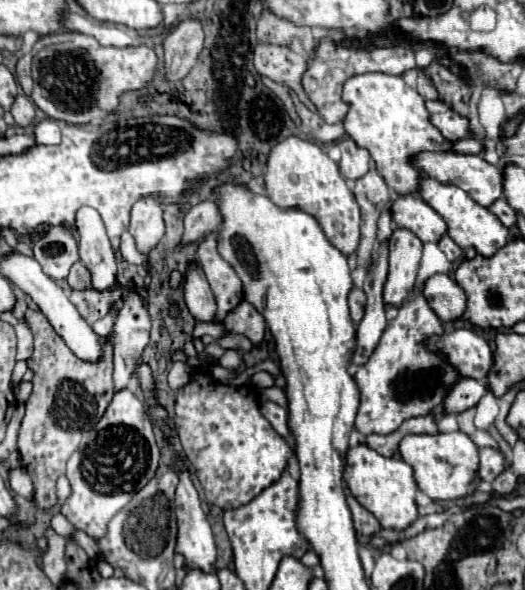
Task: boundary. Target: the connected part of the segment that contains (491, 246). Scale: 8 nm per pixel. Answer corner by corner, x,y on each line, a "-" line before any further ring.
425,176
425,178
421,178
421,184
419,184
415,194
421,196
445,220
447,234
455,240
457,246
461,246
461,248
473,246
473,248
477,248
479,254
493,256
493,252
497,252
497,248
503,248
509,242
509,232
497,220
497,216
493,216
487,208
473,202
461,188
441,184
441,182

